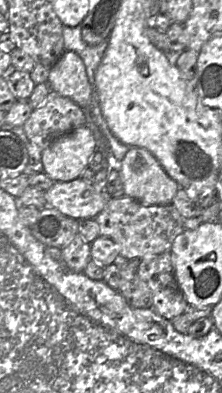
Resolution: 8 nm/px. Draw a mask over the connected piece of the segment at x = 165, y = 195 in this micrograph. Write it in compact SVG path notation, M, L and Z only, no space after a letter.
M130 147L118 163L124 195L144 206L171 204L179 185L146 149Z

